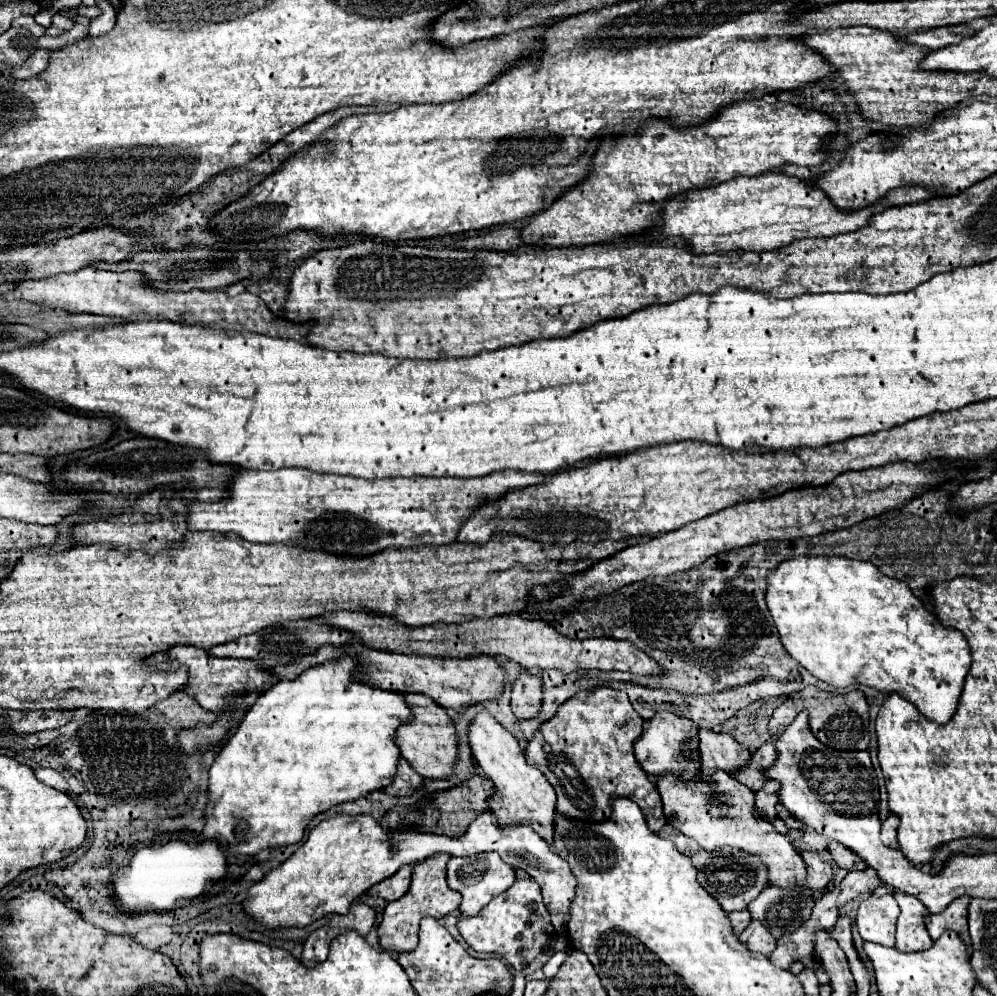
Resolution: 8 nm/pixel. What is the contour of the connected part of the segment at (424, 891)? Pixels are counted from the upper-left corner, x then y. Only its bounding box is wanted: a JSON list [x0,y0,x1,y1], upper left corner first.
[378,854,460,954]

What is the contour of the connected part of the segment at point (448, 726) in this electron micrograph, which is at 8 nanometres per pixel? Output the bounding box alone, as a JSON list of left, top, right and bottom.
[396,694,458,780]

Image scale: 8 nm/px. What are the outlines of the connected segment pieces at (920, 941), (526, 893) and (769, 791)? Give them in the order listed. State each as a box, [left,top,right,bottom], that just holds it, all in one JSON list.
[[896,892,934,952],[458,878,554,976],[756,780,780,822]]

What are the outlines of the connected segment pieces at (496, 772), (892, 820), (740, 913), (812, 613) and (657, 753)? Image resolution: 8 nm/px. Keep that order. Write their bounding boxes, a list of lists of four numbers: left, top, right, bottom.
[[470,710,556,846],[882,814,898,848],[728,908,750,934],[766,556,972,724],[634,712,702,782]]

